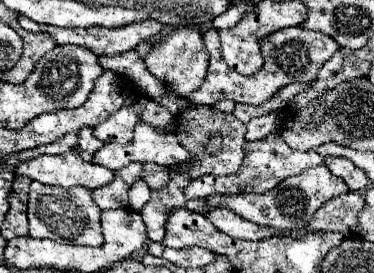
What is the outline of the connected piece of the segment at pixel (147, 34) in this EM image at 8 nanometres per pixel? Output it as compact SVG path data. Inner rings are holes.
M18 16L18 24L20 24L20 28L24 28L24 30L28 30L28 32L46 32L58 46L64 46L64 44L84 46L84 48L92 50L96 56L102 56L102 54L118 56L118 54L130 52L130 50L134 50L140 42L154 40L154 38L158 38L160 32L162 32L162 24L156 22L156 20L142 20L142 22L136 22L136 24L122 26L122 28L104 28L104 26L90 26L90 28L54 28L54 26L36 24L36 22L32 22L32 20L26 18L26 16Z

